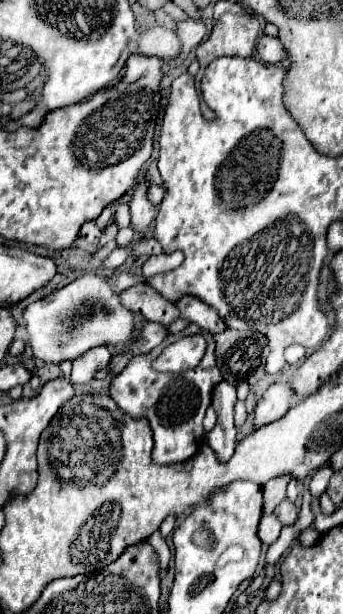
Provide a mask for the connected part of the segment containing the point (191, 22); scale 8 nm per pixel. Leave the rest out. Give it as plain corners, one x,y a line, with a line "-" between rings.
197,16
197,18
187,18
187,20
177,22
175,30
177,30
177,36
181,40
181,52
173,60
173,64
179,66
179,64
185,62
185,58
189,56
189,52
203,40
203,36
207,34
207,26
205,26
203,18

